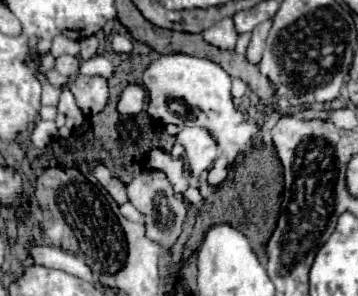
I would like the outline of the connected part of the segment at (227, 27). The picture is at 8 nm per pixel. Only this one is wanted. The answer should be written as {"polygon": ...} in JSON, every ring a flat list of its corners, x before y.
{"polygon":[[224,18,220,20,218,24,214,24,212,28,208,28,204,34,204,40,216,48,222,48,222,50,234,50,236,46,236,38,238,38,238,32,234,28,234,22,232,18]]}

